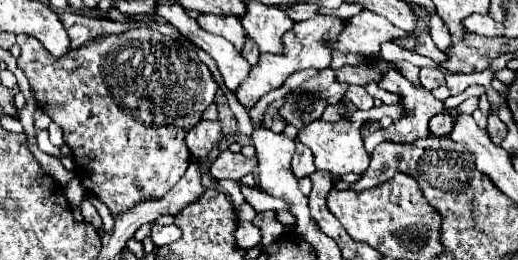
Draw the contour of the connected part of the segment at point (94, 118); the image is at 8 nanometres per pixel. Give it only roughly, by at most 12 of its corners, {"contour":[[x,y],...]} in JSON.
{"contour":[[149,28],[17,66],[113,216],[187,172],[215,102]]}

